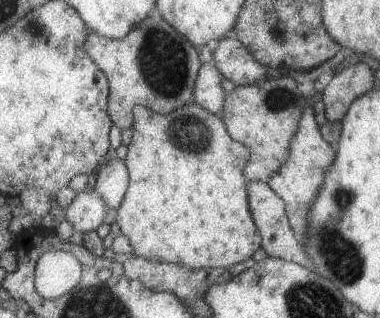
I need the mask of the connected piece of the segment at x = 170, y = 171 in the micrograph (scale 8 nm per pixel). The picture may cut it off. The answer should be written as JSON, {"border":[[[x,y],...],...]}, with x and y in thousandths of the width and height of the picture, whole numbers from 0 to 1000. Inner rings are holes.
{"border":[[[516,321],[439,358],[363,333],[347,443],[329,497],[345,566],[332,619],[308,657],[303,723],[342,748],[358,805],[397,818],[555,849],[647,821],[692,777],[692,745],[655,635],[658,569],[645,553],[658,497],[658,465],[605,425],[584,362],[561,358]]]}

